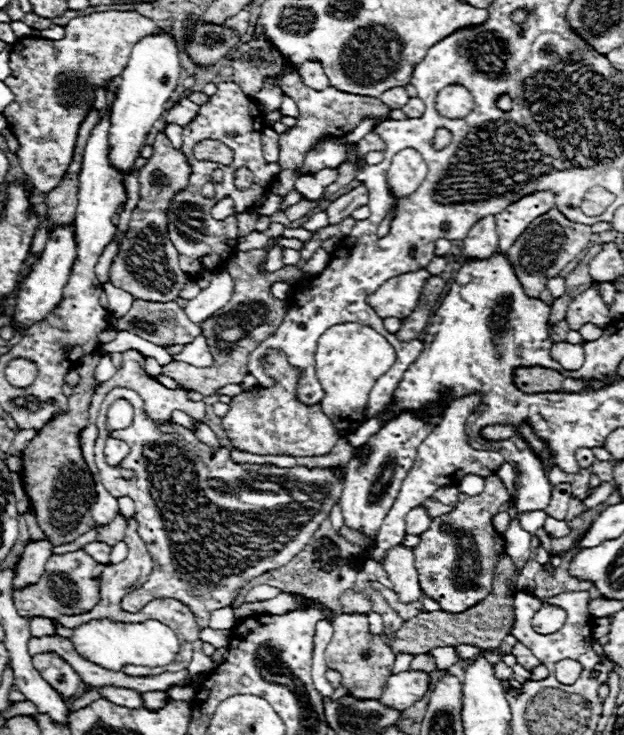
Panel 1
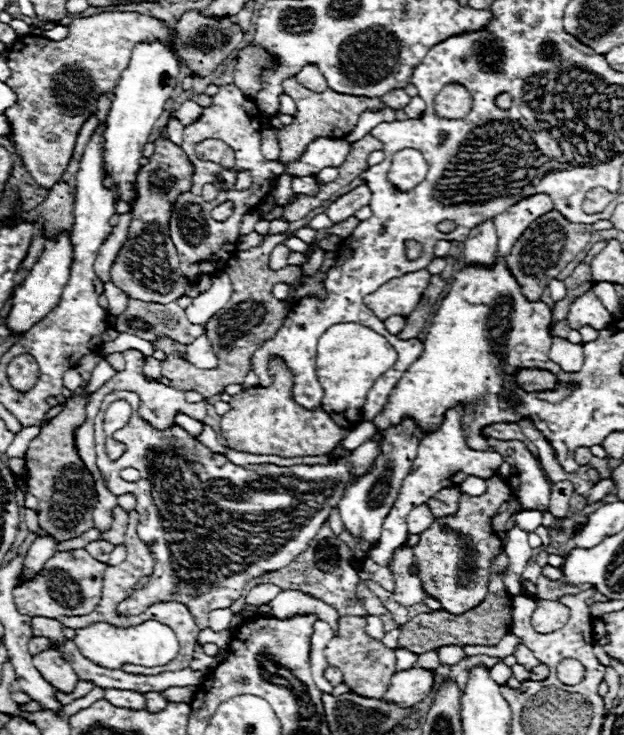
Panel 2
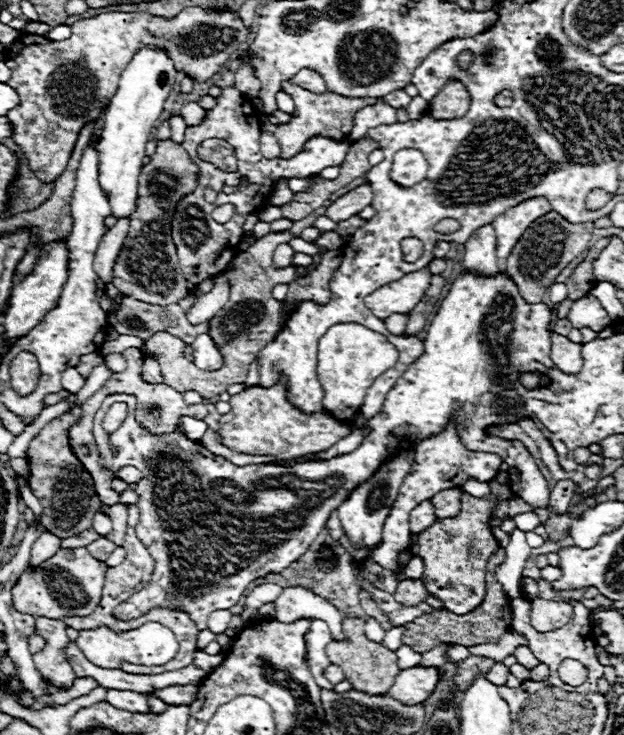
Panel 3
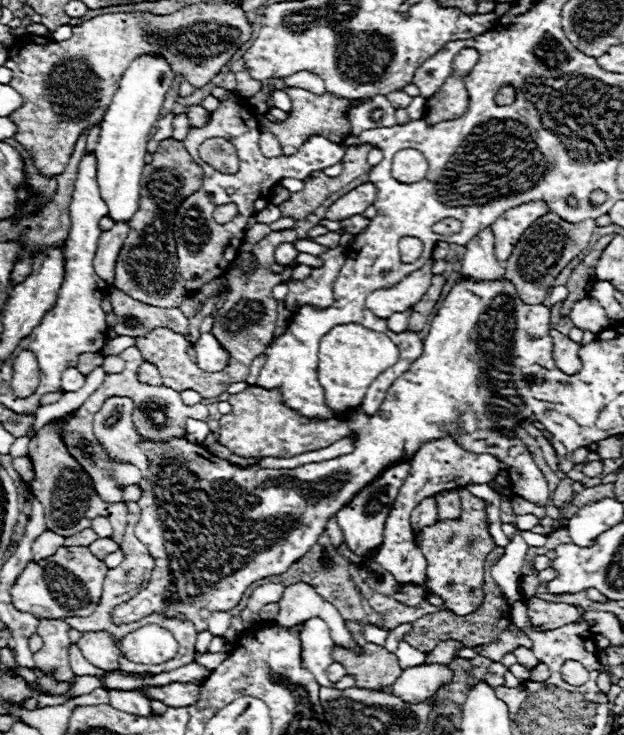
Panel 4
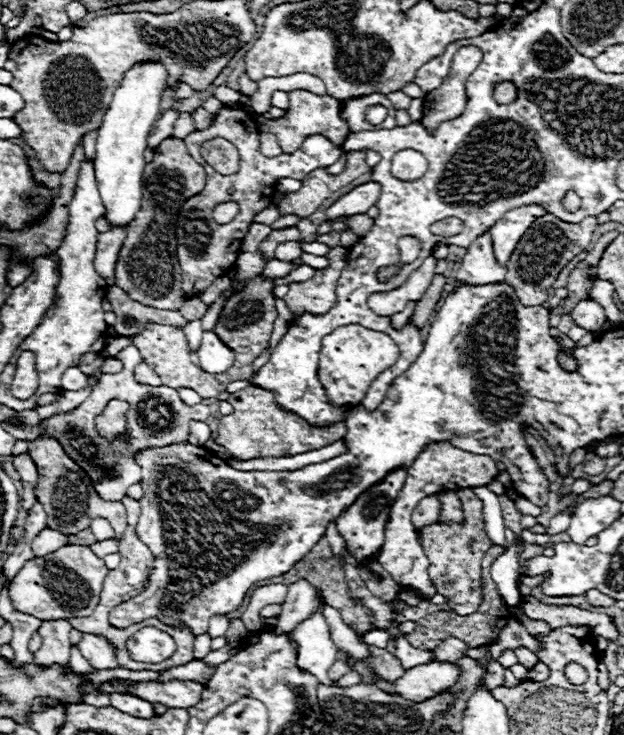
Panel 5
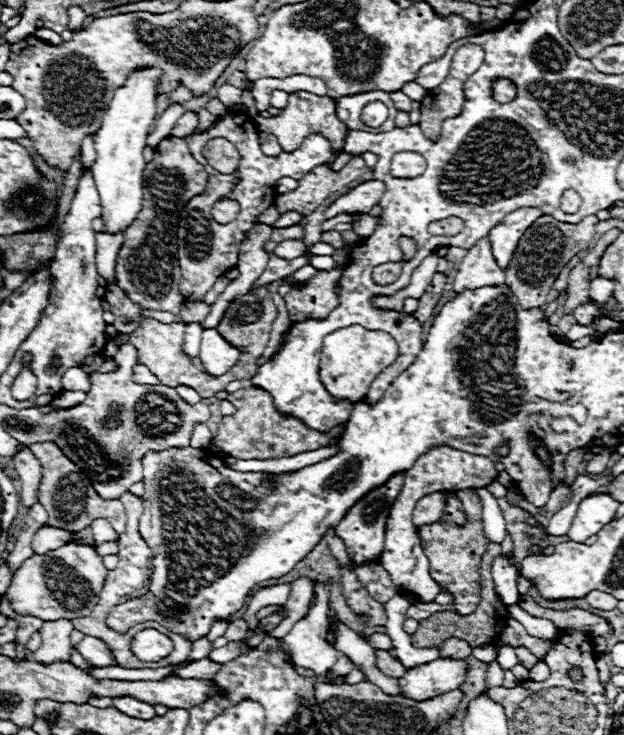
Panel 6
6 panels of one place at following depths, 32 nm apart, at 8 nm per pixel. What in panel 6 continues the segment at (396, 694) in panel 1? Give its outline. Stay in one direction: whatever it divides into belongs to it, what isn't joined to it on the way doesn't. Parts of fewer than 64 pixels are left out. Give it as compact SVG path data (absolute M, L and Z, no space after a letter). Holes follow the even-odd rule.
M438 658L428 664L406 670L398 680L406 698L426 700L456 690L466 680L468 664L464 660Z

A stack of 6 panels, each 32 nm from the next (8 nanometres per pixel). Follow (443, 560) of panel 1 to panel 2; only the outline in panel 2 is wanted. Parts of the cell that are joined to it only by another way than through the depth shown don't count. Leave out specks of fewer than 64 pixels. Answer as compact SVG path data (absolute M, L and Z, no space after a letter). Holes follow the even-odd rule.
M492 476L486 484L488 492L482 496L462 494L458 512L454 516L436 518L412 548L414 558L420 564L420 582L426 594L440 600L442 610L450 614L464 614L486 598L490 576L490 570L486 568L502 550L502 540L492 530L490 520L498 512L500 504L512 498L512 490L498 476Z

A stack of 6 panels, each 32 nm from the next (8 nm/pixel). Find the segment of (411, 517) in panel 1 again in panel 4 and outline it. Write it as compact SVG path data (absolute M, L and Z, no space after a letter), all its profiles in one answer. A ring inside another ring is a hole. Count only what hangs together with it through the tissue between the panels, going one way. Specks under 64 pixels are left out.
M434 496L428 498L428 500L422 500L422 502L414 508L410 522L412 522L414 532L420 532L422 528L432 526L432 524L438 522L438 504L436 504Z

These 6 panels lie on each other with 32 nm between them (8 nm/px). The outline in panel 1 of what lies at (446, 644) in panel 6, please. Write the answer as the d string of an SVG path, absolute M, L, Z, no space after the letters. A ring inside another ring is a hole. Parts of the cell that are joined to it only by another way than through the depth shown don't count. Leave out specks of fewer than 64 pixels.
M419 654L414 656L410 664L409 670L422 670L424 672L432 672L436 668L435 659L428 654Z

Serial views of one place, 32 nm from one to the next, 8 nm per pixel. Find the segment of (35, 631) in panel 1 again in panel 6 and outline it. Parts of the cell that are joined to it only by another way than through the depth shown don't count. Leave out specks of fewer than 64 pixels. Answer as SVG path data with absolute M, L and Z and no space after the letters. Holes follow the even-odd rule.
M56 620L56 622L44 622L44 626L40 628L40 636L42 636L42 646L36 652L29 651L34 660L44 662L44 664L52 664L52 662L60 662L60 660L70 660L70 652L72 652L72 644L70 644L70 632L74 630L70 620Z

